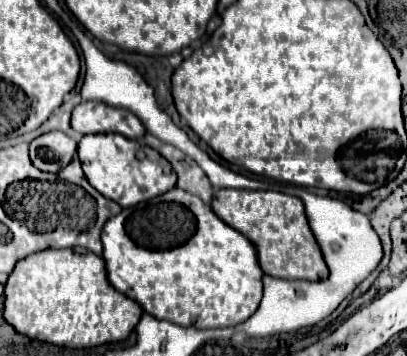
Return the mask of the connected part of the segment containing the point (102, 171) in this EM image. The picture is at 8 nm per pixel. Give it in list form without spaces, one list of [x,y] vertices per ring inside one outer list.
[[[89,134],[81,138],[77,152],[81,152],[81,166],[91,186],[95,186],[95,190],[99,190],[105,198],[111,198],[119,206],[127,208],[135,206],[135,202],[151,200],[175,188],[177,182],[175,170],[163,156],[147,148],[145,158],[137,160],[135,158],[137,150],[141,150],[141,144],[137,140],[123,138],[121,134]]]

